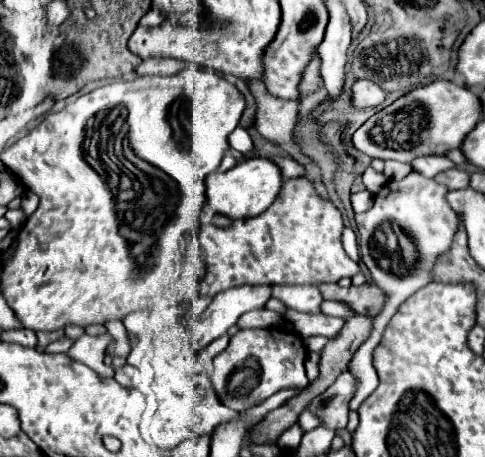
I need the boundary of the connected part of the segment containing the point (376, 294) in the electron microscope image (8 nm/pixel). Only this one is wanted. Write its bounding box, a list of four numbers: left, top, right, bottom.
[316,282,386,316]

